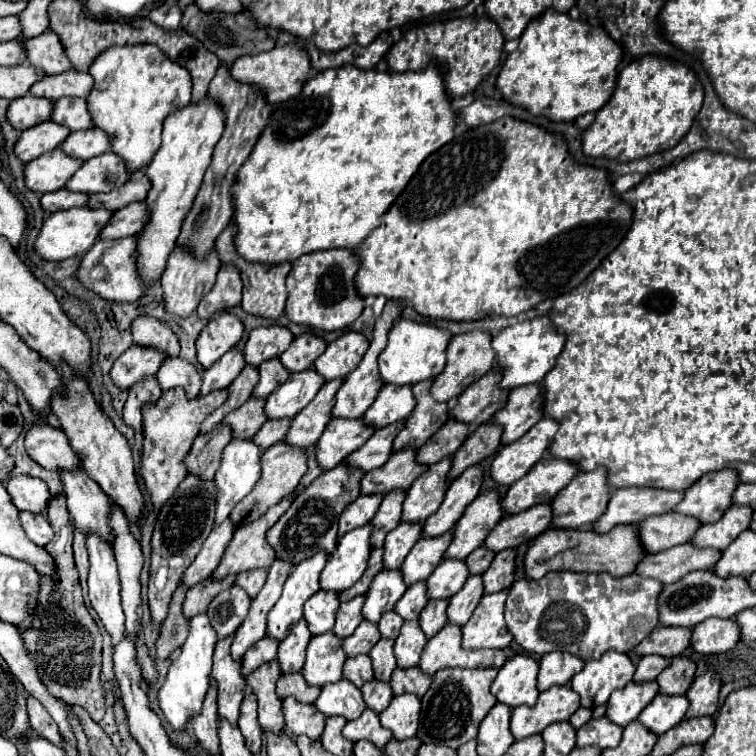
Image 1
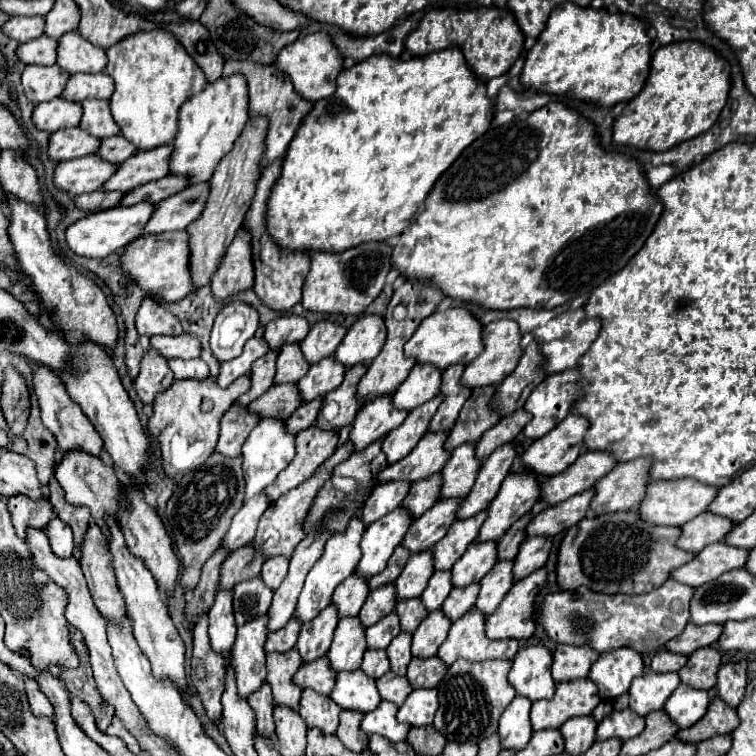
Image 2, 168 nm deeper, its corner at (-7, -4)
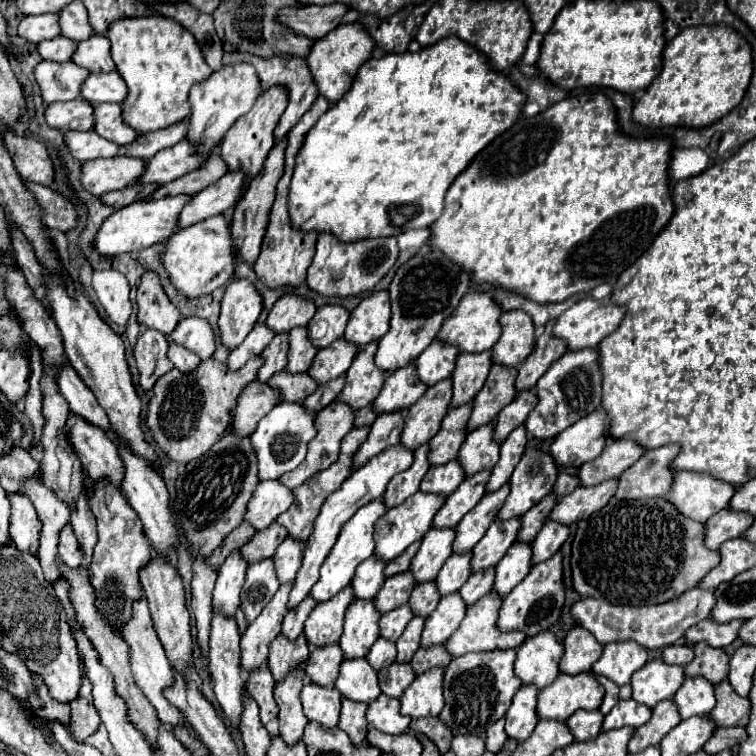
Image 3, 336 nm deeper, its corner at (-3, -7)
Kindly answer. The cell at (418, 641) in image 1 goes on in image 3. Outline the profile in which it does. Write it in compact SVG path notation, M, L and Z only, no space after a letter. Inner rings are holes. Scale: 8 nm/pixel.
M457 591L441 597L437 609L425 621L421 645L431 647L431 645L445 643L461 625L465 613L467 613L467 605L463 603L463 599Z

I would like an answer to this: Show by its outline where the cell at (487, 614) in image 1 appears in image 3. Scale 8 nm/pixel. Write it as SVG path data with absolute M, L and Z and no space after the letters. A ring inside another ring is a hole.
M555 553L551 559L533 565L529 575L505 597L499 611L501 631L525 631L527 635L537 635L541 629L549 629L557 619L565 603L565 583L563 583L563 555Z

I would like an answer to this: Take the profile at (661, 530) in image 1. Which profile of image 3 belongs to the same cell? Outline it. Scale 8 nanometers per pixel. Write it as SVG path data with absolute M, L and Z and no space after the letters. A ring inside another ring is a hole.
M723 509L723 511L715 513L707 521L705 545L709 549L715 549L717 551L727 539L741 537L751 527L751 521L755 521L755 519L751 515L747 515L747 513L743 513L743 511Z

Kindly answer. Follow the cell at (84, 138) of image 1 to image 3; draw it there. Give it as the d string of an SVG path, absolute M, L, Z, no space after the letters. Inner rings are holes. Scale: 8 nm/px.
M187 119L183 123L175 123L175 127L167 127L163 131L151 131L145 135L139 135L139 139L133 145L121 147L121 155L129 157L141 157L141 159L151 159L151 155L183 141L187 135Z

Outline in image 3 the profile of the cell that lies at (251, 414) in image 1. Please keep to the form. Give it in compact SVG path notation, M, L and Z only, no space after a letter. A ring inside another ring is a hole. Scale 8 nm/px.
M289 371L275 373L267 383L281 391L281 399L287 399L291 403L299 403L301 401L301 391L303 391L303 399L305 399L319 387L315 383L315 379L311 379L307 373L291 375Z

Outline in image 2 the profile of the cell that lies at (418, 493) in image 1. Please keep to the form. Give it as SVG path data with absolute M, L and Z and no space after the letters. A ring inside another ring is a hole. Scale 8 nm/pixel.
M463 444L463 448L455 448L455 452L451 452L451 458L441 470L443 484L439 490L439 500L465 498L471 490L481 468L481 460L475 458L473 448L473 444Z

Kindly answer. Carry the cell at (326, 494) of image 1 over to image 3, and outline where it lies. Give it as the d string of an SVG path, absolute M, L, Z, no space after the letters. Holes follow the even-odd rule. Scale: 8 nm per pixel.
M403 411L399 415L379 415L375 423L371 425L367 441L361 445L361 449L355 455L355 469L365 465L371 457L387 449L389 445L399 443L399 433L403 431Z

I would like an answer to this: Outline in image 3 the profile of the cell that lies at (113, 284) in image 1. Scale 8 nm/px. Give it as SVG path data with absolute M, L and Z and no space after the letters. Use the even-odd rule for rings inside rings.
M215 215L209 217L201 223L195 223L187 229L179 229L175 235L171 235L167 241L167 251L163 253L163 265L175 285L175 289L187 297L199 297L205 293L215 291L217 287L223 287L233 275L235 275L235 263L237 263L237 251L233 247L233 237L231 237L231 221L225 215Z

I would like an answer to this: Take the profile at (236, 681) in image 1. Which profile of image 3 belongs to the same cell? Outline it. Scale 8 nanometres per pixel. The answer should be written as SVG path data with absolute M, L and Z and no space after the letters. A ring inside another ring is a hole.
M295 581L283 583L279 587L279 591L275 593L275 597L267 603L263 613L243 633L243 637L241 637L241 665L247 673L265 665L269 643L275 639L275 635L281 633L283 617L289 613L287 599L289 599L293 585L295 585Z

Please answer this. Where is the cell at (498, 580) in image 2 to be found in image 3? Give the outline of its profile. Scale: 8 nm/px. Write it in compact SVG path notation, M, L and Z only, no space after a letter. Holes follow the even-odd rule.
M517 541L497 565L493 591L499 593L501 597L509 595L511 589L529 573L529 569L531 569L531 543Z

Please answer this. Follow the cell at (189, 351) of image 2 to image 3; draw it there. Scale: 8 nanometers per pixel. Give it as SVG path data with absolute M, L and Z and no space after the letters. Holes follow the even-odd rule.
M199 317L181 319L177 329L169 335L169 339L195 351L201 359L209 359L215 353L213 327L205 319L199 319Z

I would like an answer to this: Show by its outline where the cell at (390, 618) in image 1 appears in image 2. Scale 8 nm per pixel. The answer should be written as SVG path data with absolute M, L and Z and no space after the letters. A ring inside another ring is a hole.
M419 598L413 600L403 600L397 604L397 614L399 614L399 624L401 624L401 632L415 632L415 628L419 626L419 622L427 616L427 610L421 606Z

